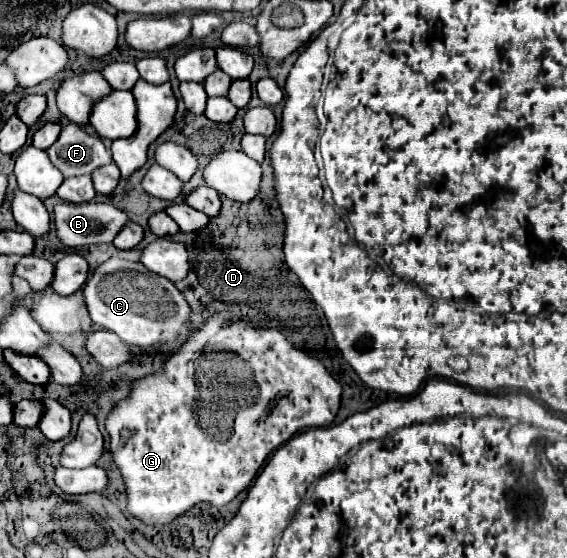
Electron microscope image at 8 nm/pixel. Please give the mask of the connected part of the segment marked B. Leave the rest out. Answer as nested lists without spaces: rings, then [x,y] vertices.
[[[61,202],[55,206],[55,226],[57,226],[57,236],[65,246],[89,246],[89,244],[103,244],[103,242],[113,242],[115,236],[127,226],[129,216],[113,206],[113,204],[71,204],[71,202]]]

